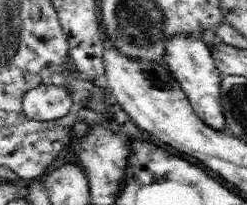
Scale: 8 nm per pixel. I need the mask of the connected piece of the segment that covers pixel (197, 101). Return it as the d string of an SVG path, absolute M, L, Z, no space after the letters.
M180 34L165 43L164 59L168 64L169 71L173 73L177 82L184 89L199 119L215 130L223 130L225 116L221 109L221 92L219 92L222 75L212 59L211 49L205 45L201 38L197 38L193 34Z

